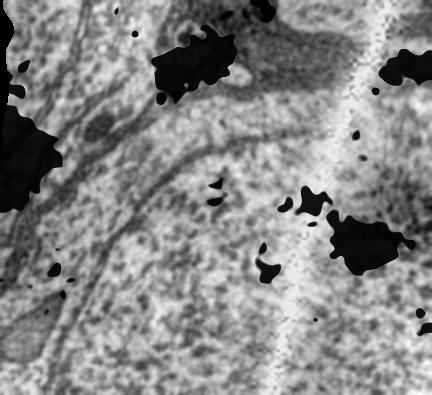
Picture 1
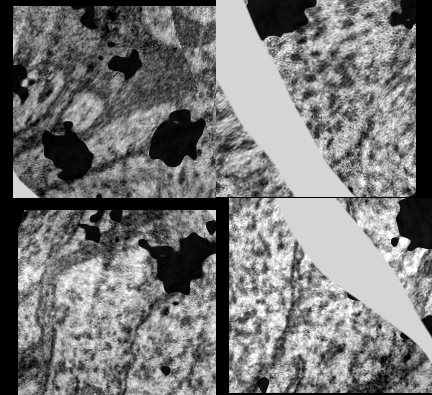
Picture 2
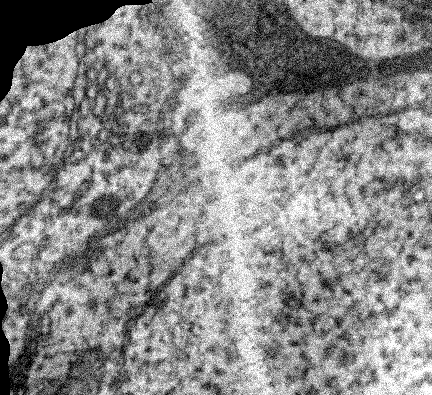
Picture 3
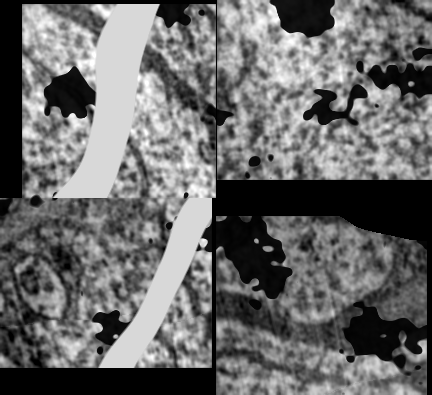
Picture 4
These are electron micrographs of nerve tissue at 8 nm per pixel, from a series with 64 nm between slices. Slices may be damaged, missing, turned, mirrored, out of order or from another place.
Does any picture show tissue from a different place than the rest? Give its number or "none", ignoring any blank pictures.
none

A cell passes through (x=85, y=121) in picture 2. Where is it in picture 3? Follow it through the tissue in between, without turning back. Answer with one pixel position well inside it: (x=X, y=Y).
(x=229, y=85)

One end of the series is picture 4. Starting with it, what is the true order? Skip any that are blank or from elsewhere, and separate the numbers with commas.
4, 2, 1, 3

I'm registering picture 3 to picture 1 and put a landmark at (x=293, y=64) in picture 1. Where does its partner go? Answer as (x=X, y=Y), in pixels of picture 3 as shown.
(x=296, y=70)

